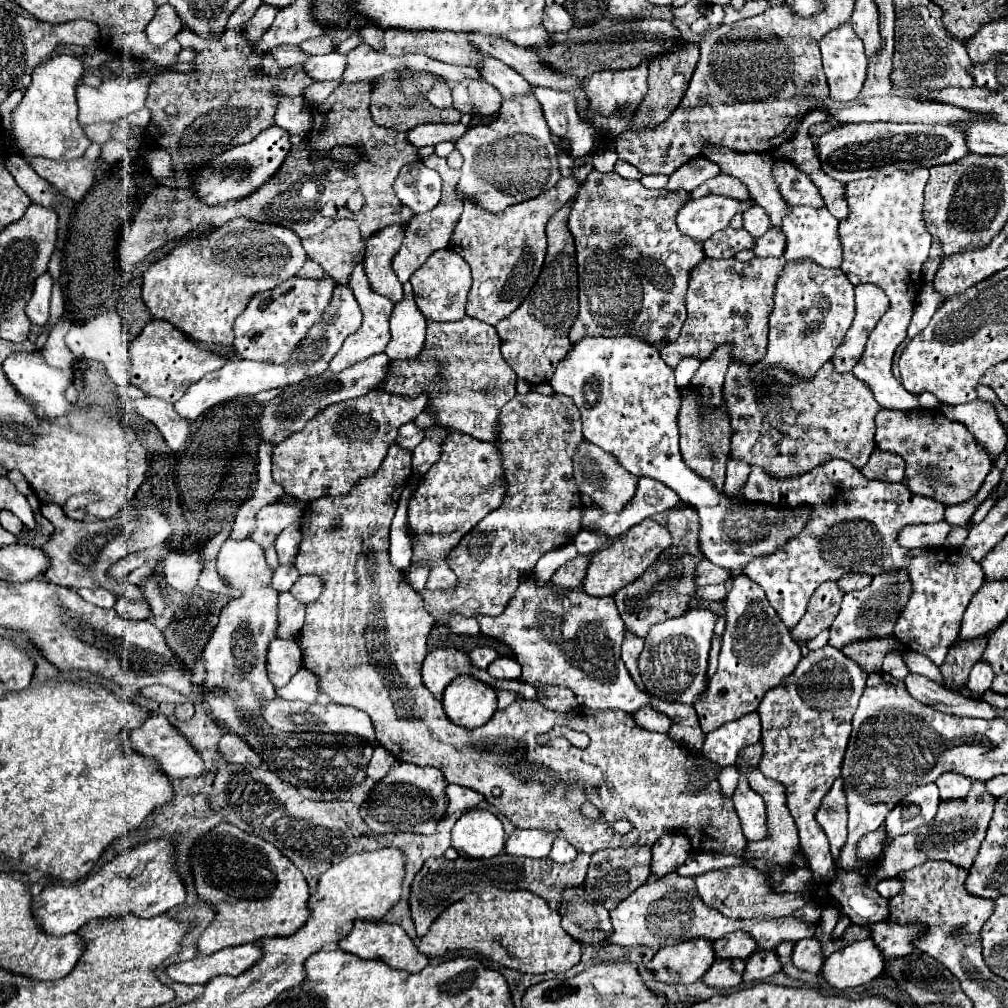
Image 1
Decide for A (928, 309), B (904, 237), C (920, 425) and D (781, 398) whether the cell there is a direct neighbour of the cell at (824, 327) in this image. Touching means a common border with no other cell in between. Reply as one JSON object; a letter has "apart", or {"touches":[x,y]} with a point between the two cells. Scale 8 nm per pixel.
{"A":"apart","B":{"touches":[846,276]},"C":"apart","D":{"touches":[792,378]}}

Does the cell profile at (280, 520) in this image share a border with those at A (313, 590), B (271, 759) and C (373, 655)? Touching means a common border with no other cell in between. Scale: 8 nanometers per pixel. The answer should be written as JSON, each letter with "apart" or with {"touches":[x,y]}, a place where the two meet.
{"A":"apart","B":{"touches":[256,542]},"C":{"touches":[302,514]}}

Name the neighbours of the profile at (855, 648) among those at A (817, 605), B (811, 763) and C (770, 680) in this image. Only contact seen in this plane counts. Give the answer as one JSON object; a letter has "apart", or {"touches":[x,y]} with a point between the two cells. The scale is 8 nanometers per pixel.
{"A":"apart","B":{"touches":[854,661]},"C":"apart"}

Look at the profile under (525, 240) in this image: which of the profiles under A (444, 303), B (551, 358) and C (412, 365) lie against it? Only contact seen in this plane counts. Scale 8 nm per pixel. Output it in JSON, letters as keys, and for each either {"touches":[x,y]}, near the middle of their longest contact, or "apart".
{"A":{"touches":[470,272]},"B":{"touches":[542,265]},"C":{"touches":[480,320]}}

